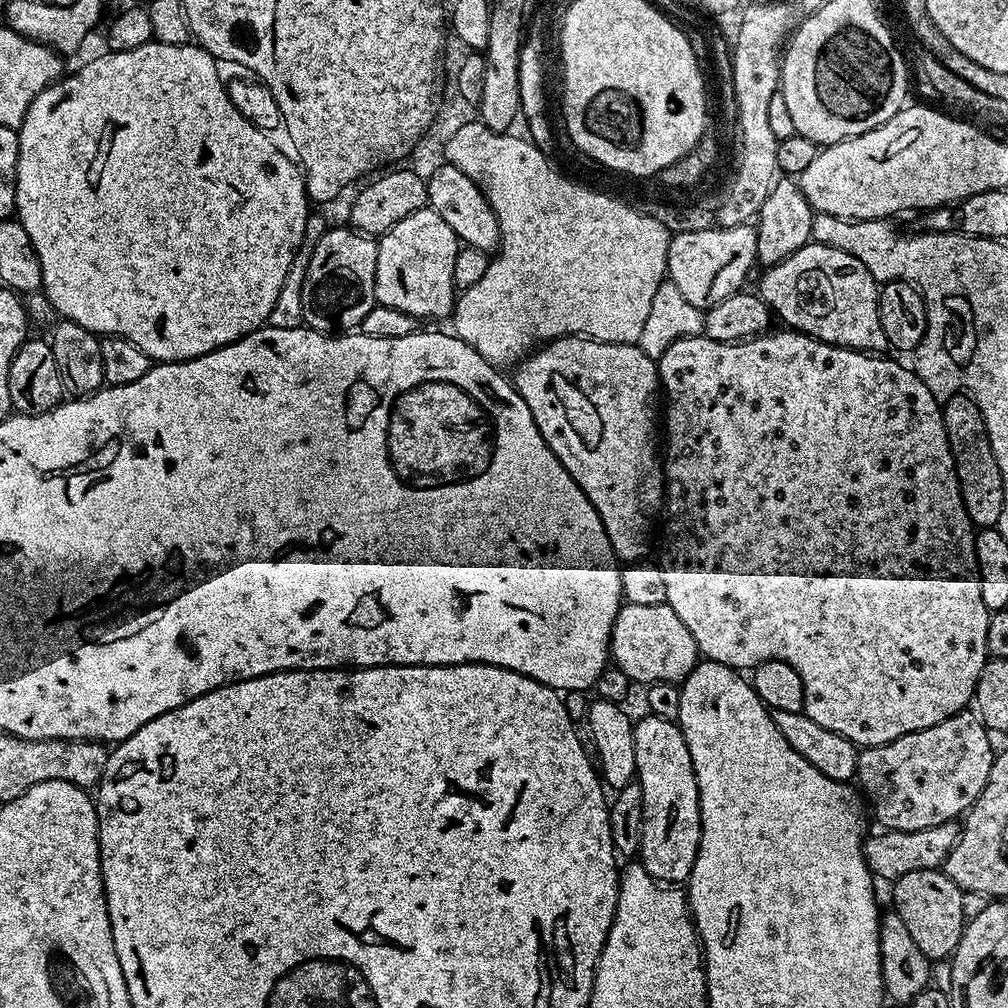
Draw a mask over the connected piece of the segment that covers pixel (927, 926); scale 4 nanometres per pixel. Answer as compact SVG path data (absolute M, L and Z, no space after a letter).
M940 868L926 870L910 870L910 874L902 874L892 885L891 907L902 918L910 938L914 938L918 950L926 954L926 958L946 960L956 951L958 942L964 933L966 915L964 916L965 893Z

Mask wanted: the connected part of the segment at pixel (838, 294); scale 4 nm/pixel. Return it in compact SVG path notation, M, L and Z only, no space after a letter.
M809 242L803 244L790 258L765 267L764 277L760 280L758 295L763 298L777 317L785 320L789 329L804 332L816 340L834 346L853 348L859 352L880 354L888 348L888 339L882 330L880 321L880 288L878 281L872 277L870 270L862 266L854 254L838 250L829 244Z

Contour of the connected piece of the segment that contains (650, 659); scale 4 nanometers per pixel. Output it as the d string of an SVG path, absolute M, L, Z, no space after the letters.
M667 602L654 606L625 603L612 627L610 660L641 686L670 682L680 684L696 668L701 659L694 634L686 630L686 622L674 614Z

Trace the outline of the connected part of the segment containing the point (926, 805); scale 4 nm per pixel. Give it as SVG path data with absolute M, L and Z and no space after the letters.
M965 710L938 722L938 726L894 738L894 742L860 748L855 779L860 780L867 803L872 803L879 827L903 832L926 830L926 826L963 817L990 778L994 759L991 739L975 711Z

